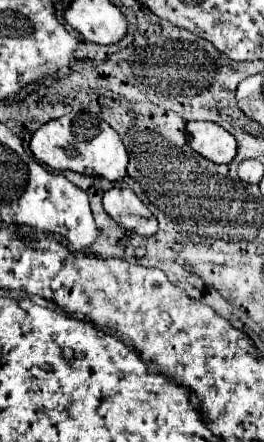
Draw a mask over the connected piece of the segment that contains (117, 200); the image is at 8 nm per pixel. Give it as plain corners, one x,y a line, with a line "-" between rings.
112,188
104,192
104,210
118,222
118,226
140,236
150,236
158,230
156,216
130,188

